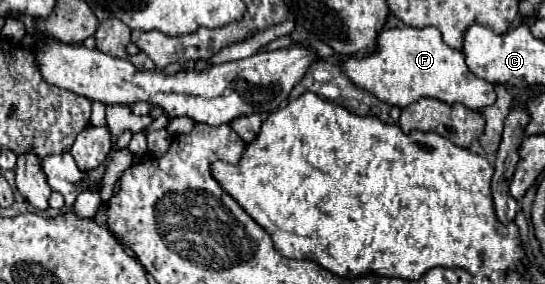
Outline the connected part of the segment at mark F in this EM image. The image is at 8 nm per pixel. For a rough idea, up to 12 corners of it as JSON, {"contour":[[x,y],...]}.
{"contour":[[394,27],[342,63],[394,107],[420,97],[482,111],[492,83],[436,27]]}

